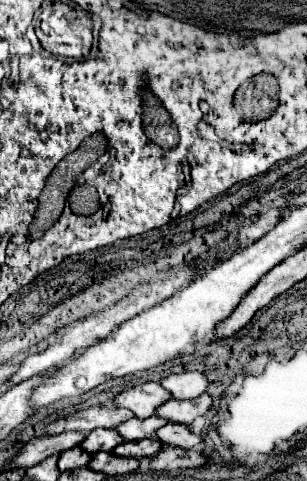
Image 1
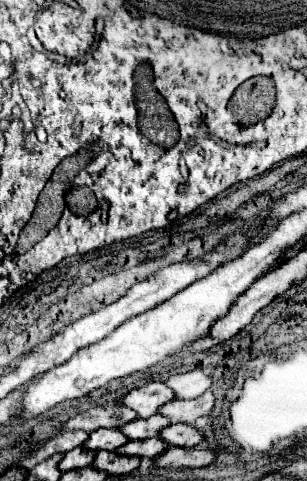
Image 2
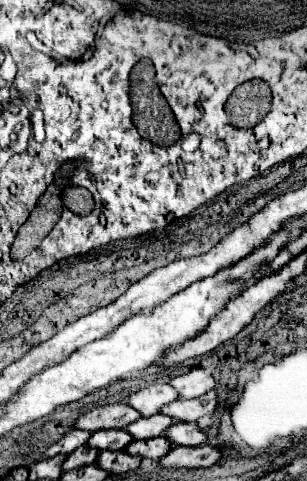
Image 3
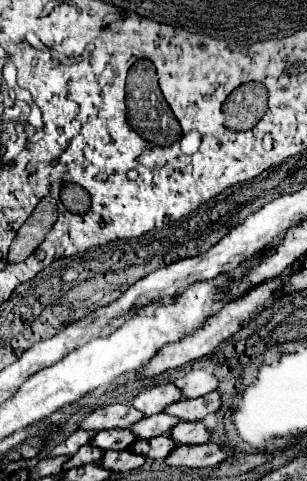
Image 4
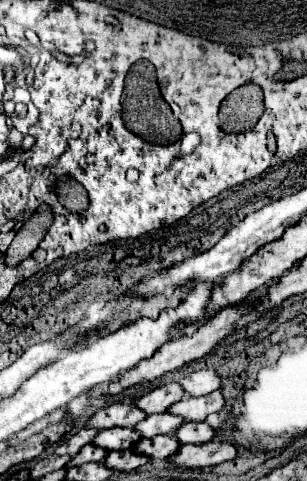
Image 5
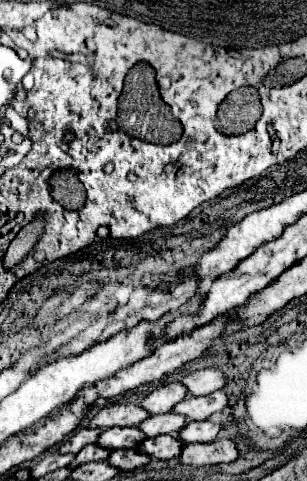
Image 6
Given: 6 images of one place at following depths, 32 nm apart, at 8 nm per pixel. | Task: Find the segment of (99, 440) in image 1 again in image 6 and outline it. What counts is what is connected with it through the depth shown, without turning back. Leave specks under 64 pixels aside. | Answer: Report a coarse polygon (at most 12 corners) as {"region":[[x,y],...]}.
{"region":[[108,428],[96,444],[106,450],[136,448],[138,428]]}

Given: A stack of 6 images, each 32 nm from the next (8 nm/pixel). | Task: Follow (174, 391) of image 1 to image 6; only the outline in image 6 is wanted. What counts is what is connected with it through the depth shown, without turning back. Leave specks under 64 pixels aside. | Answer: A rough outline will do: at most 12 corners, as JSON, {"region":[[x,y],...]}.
{"region":[[204,368],[180,382],[192,396],[206,396],[224,388],[220,370]]}

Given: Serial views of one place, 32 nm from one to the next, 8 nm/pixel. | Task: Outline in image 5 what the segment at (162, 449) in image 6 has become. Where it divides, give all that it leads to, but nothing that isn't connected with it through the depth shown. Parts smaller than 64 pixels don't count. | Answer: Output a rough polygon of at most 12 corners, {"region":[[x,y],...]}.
{"region":[[172,436],[142,438],[134,450],[148,458],[170,458],[180,444]]}

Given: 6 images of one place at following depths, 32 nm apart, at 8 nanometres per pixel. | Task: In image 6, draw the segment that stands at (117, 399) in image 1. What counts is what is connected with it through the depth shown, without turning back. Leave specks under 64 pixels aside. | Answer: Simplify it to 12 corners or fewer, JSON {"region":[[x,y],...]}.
{"region":[[180,382],[156,388],[140,402],[146,412],[166,414],[184,400]]}

